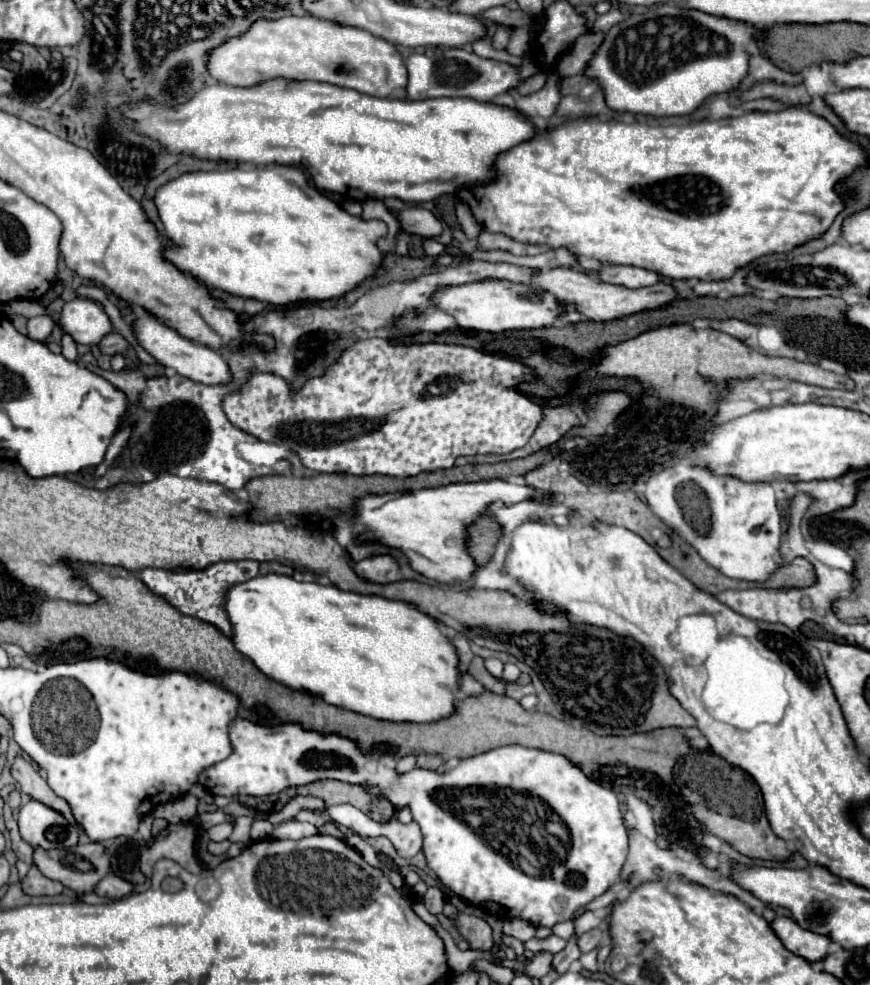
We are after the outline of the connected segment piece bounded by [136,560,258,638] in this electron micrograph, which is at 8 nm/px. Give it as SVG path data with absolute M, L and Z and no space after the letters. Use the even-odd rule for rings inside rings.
M236 560L236 562L216 562L208 566L208 570L194 570L194 572L168 572L158 568L142 568L136 572L136 576L150 588L152 594L164 598L170 606L174 606L178 612L186 616L200 618L208 624L214 624L224 636L232 636L230 622L224 610L224 594L232 584L246 582L254 576L258 576L258 562L256 560Z

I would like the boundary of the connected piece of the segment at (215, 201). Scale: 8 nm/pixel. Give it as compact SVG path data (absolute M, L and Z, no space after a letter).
M274 164L270 168L182 174L156 190L154 204L164 224L166 238L172 242L172 246L164 250L164 256L180 268L180 272L228 294L256 298L274 306L322 302L344 296L372 276L382 260L376 242L386 236L386 224L348 214L312 188L304 172L296 166Z

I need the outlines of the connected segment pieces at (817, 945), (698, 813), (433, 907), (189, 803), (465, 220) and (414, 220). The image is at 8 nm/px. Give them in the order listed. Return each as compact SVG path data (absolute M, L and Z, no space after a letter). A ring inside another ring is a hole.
M776 918L770 922L770 926L786 950L808 960L810 964L816 960L822 960L828 954L830 940L826 936L812 934L800 928L792 918Z
M704 804L694 806L692 814L702 824L702 830L706 834L718 836L720 840L724 840L726 844L730 844L734 850L738 850L740 854L744 854L748 858L760 858L760 860L786 860L786 858L790 858L790 850L786 848L786 842L782 838L774 836L766 816L760 816L760 820L756 820L756 822L744 822L742 818L736 818L736 816L710 812Z
M428 888L426 894L422 896L422 902L424 902L426 910L430 914L434 914L434 916L440 914L442 908L444 908L444 896L442 896L442 892L438 888Z
M184 794L178 800L160 804L158 808L154 808L154 816L156 818L164 818L172 824L184 822L184 820L192 820L196 816L196 808L198 808L198 798L192 794Z
M462 202L456 204L456 218L458 218L458 222L460 222L460 226L462 226L468 240L478 236L478 234L472 234L472 232L480 230L480 226L476 224L476 220L474 220L474 216L472 216L472 212L470 212L470 208L466 204L462 204Z
M386 198L384 204L400 220L400 224L406 232L420 234L424 238L428 238L428 236L434 238L434 236L442 234L442 224L432 212L418 208L418 206L408 206L406 202L402 202L398 198Z

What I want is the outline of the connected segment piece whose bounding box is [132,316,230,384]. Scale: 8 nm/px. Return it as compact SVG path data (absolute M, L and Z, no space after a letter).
M140 316L132 322L134 330L136 330L136 340L138 344L162 366L166 368L172 368L176 370L178 374L194 380L194 382L202 382L202 384L224 384L230 380L230 372L228 372L228 366L224 362L224 358L202 346L202 344L196 344L184 336L180 336L176 330L168 328L168 324L164 324L162 320L154 318L154 316Z

